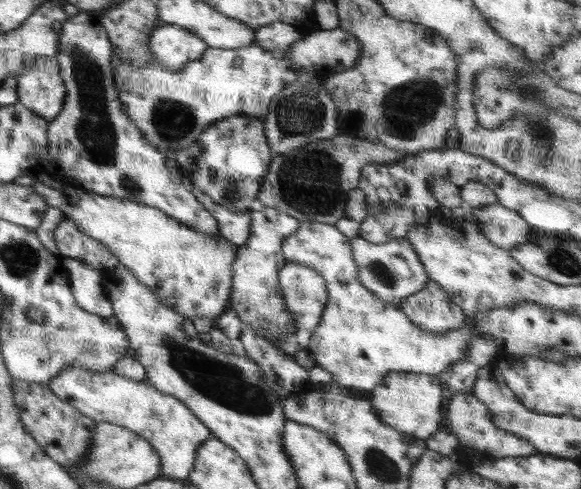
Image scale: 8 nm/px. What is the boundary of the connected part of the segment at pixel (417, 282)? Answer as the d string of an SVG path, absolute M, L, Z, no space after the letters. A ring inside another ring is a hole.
M361 236L352 238L350 241L352 256L359 269L359 281L363 287L367 287L375 297L383 299L387 303L400 305L409 295L421 291L425 283L429 281L427 272L417 252L413 250L411 242L406 236L389 240L387 243L374 244L365 241Z

